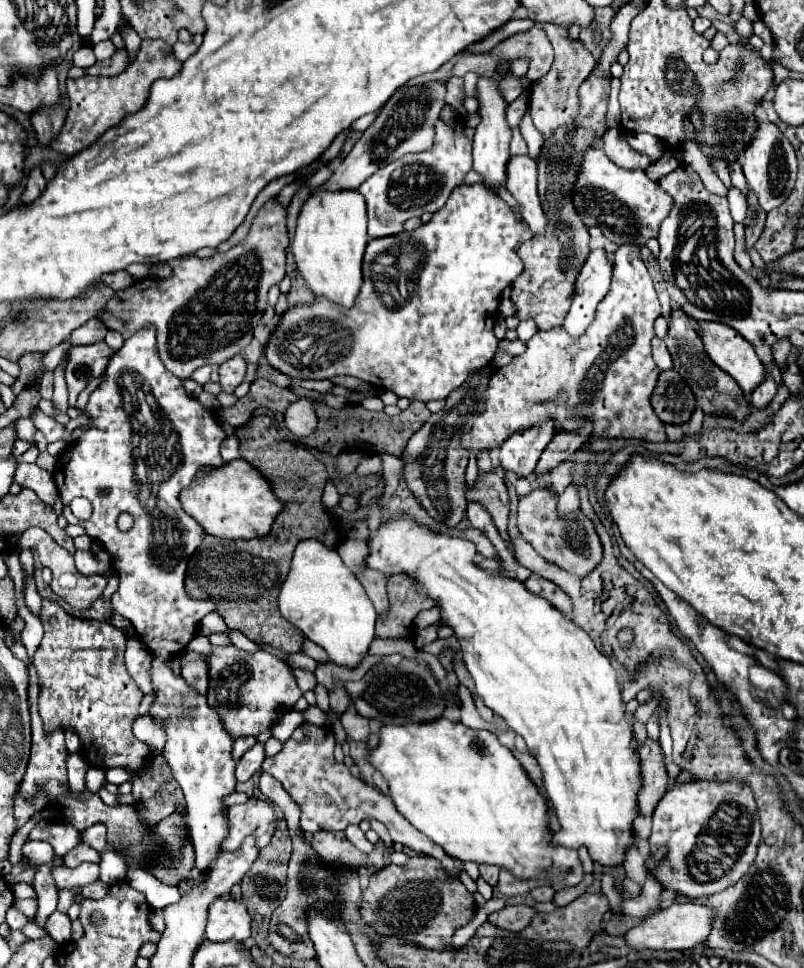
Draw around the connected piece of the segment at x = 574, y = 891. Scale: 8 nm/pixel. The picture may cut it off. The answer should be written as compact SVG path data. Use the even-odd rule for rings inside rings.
M585 874L583 882L579 882L577 886L567 886L567 888L563 888L563 890L557 890L557 892L555 892L555 898L553 898L555 906L567 906L567 904L571 904L577 896L585 894L587 886L589 886L593 880L595 880L595 874Z

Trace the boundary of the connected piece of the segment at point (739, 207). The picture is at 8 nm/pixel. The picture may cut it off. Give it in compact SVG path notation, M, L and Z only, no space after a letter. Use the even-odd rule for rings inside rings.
M735 186L729 188L727 192L727 198L729 198L729 208L731 208L731 216L735 222L743 222L745 216L747 216L747 200L743 196L743 192Z

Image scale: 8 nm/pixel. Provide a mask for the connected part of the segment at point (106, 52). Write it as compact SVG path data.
M103 40L103 42L95 44L95 46L93 46L93 50L95 50L95 56L97 56L97 60L107 60L111 54L115 53L116 48L114 44L109 42L109 40Z

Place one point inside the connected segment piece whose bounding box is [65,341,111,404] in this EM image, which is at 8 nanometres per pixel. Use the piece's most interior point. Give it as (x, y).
(85, 363)

